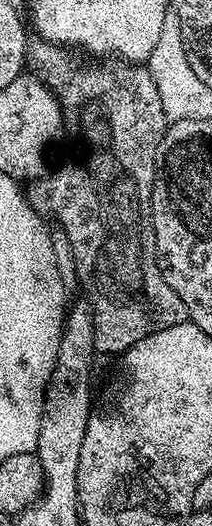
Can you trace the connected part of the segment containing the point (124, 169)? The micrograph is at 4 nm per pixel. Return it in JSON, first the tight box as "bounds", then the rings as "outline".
{"bounds":[25,43,188,355],"outline":[[[39,43],[36,49],[34,46],[33,61],[35,57],[38,76],[59,98],[70,132],[71,129],[75,132],[75,145],[79,150],[75,158],[65,162],[56,173],[55,170],[48,172],[47,176],[30,182],[25,192],[27,202],[40,215],[52,222],[55,220],[67,232],[67,241],[75,256],[75,273],[87,291],[85,297],[91,302],[95,316],[96,354],[123,355],[133,343],[145,339],[145,335],[165,331],[165,327],[188,320],[185,303],[177,299],[177,291],[165,283],[165,275],[159,270],[155,225],[151,221],[151,196],[155,190],[159,144],[167,133],[169,118],[150,68],[111,59],[75,69],[74,55],[70,48],[61,45]]]}

